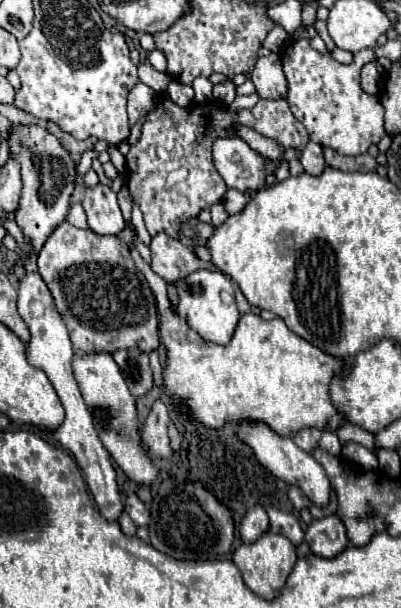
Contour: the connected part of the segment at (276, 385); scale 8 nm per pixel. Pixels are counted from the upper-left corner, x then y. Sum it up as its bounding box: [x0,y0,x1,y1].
[118,226,344,436]

